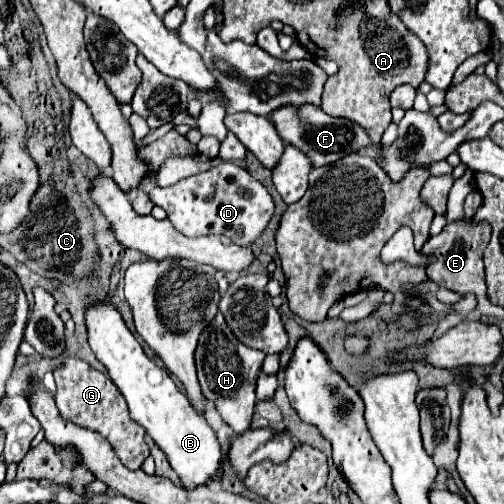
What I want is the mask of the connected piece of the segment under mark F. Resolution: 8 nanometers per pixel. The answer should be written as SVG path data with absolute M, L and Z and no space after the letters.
M307 104L303 108L279 108L279 112L273 112L271 122L275 124L279 136L285 142L293 144L295 148L305 152L313 160L313 166L333 164L333 162L341 160L343 156L359 152L371 144L367 132L359 124L345 120L345 118L329 116L321 108L315 108L311 104Z

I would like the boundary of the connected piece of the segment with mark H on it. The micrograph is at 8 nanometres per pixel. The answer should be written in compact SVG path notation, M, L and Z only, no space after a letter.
M219 312L215 320L203 328L199 336L199 344L195 350L195 364L197 364L197 376L203 390L203 396L211 402L215 402L217 412L221 418L235 430L235 434L243 434L253 418L257 396L255 396L255 384L263 366L265 354L253 348L247 348L241 344L235 334L229 330L223 314Z

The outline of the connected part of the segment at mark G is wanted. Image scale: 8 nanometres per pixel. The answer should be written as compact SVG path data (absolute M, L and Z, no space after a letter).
M75 356L65 358L53 370L53 374L55 374L55 384L57 384L55 400L57 400L57 408L61 416L69 418L73 424L79 424L83 428L95 430L101 436L105 436L115 448L115 454L121 458L123 466L127 466L129 470L141 468L141 464L149 456L149 446L145 444L145 430L135 420L131 420L127 402L123 400L123 394L117 390L113 380L107 374L91 368L87 362Z

